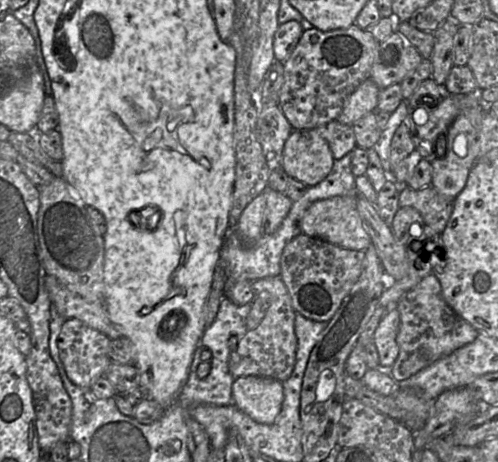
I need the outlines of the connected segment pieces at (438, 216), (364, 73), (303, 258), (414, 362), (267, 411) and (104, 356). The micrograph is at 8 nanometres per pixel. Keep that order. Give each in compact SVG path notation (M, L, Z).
M432 185L421 189L406 187L400 194L400 207L417 209L424 223L442 233L452 215L454 199L440 193Z
M355 23L348 28L331 31L320 31L314 27L303 30L293 52L283 62L284 81L277 101L293 130L315 129L336 119L351 93L364 80L370 78L378 47L379 42L370 32L361 29Z
M304 233L294 237L283 250L280 277L290 294L295 312L314 321L329 322L358 281L363 270L364 258L364 250L346 249Z
M434 274L426 276L398 302L400 314L397 344L399 355L388 369L396 382L404 381L455 350L472 343L479 335L466 320L460 317L443 297L440 281Z
M241 376L233 380L233 404L258 423L274 423L281 411L283 399L283 384L277 379Z
M79 319L65 320L58 336L58 350L68 378L75 385L90 388L103 375L110 363L109 347L111 339L105 334L89 327Z

